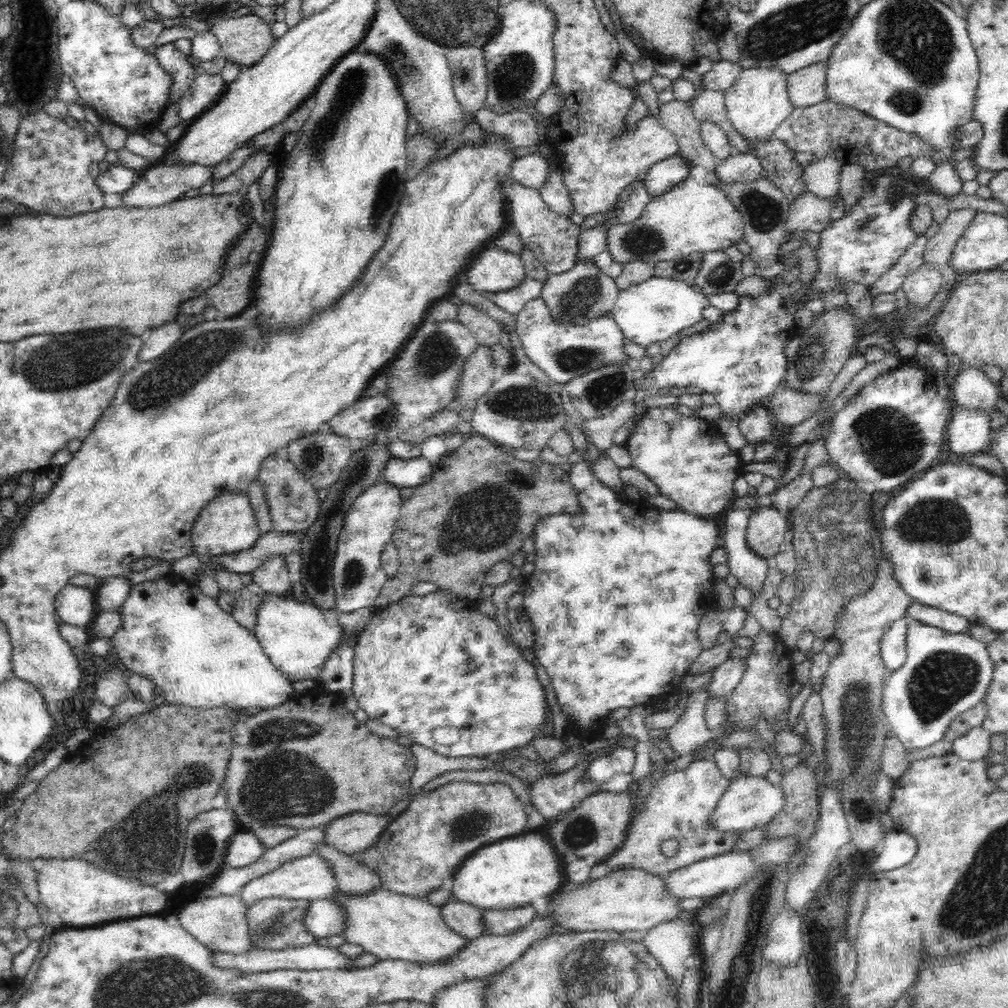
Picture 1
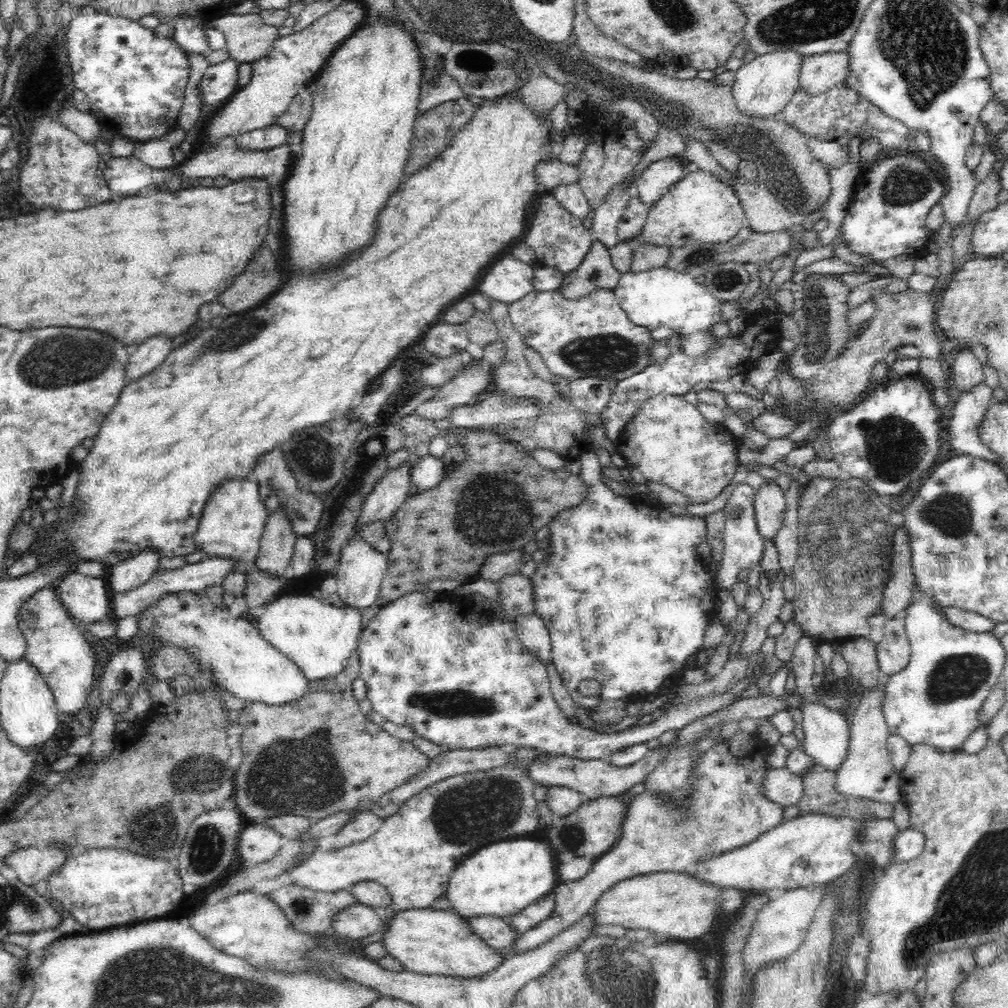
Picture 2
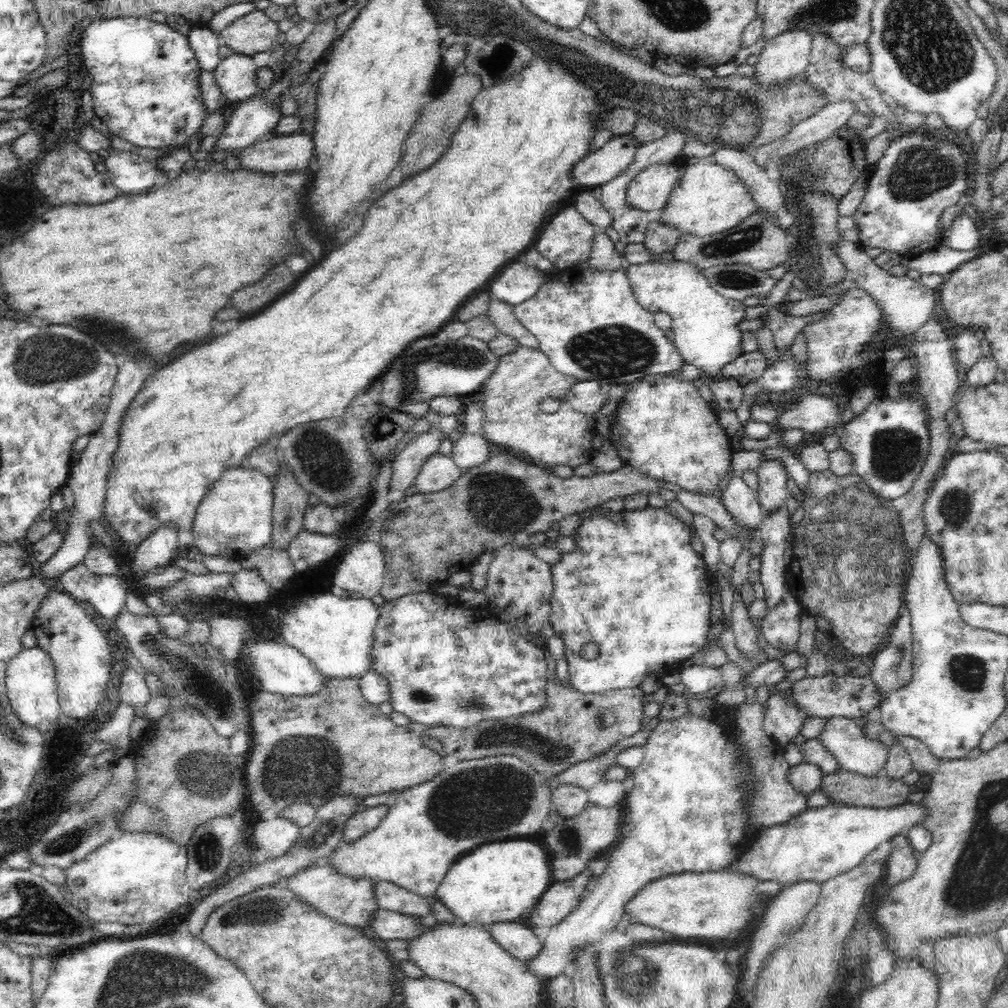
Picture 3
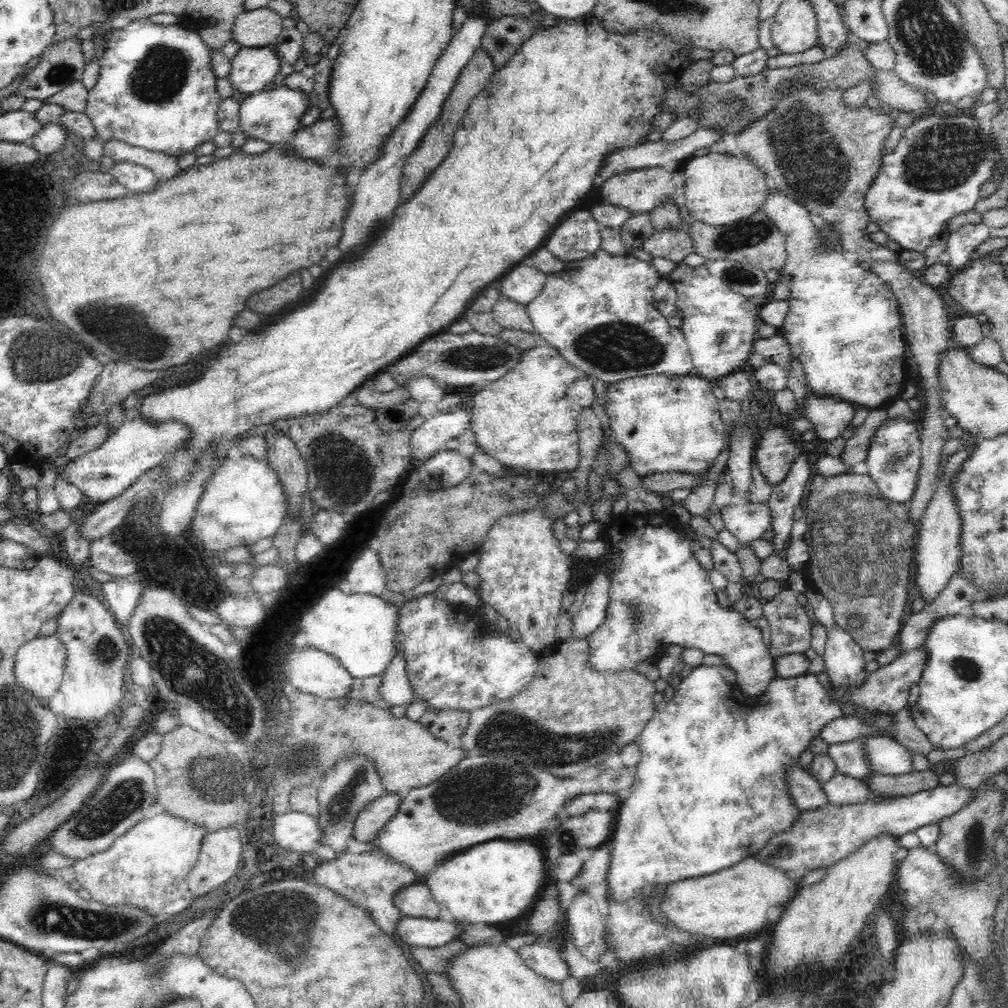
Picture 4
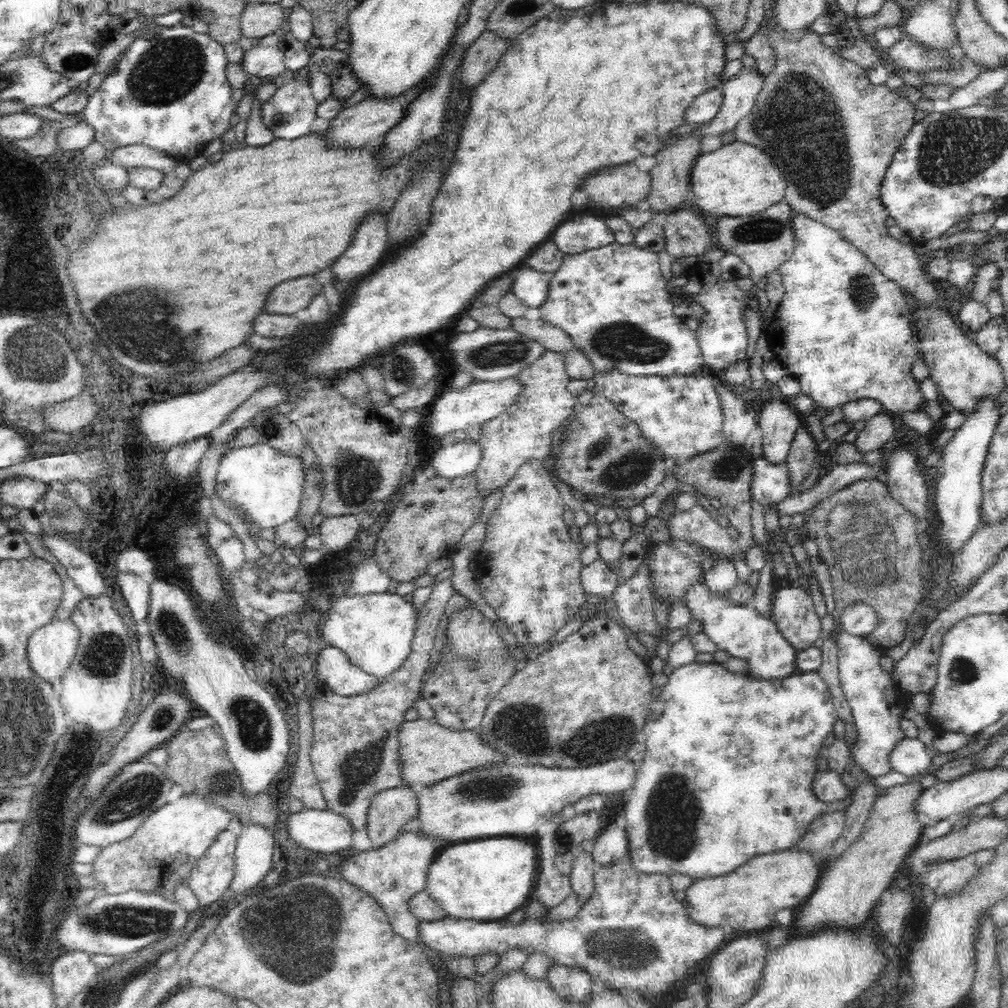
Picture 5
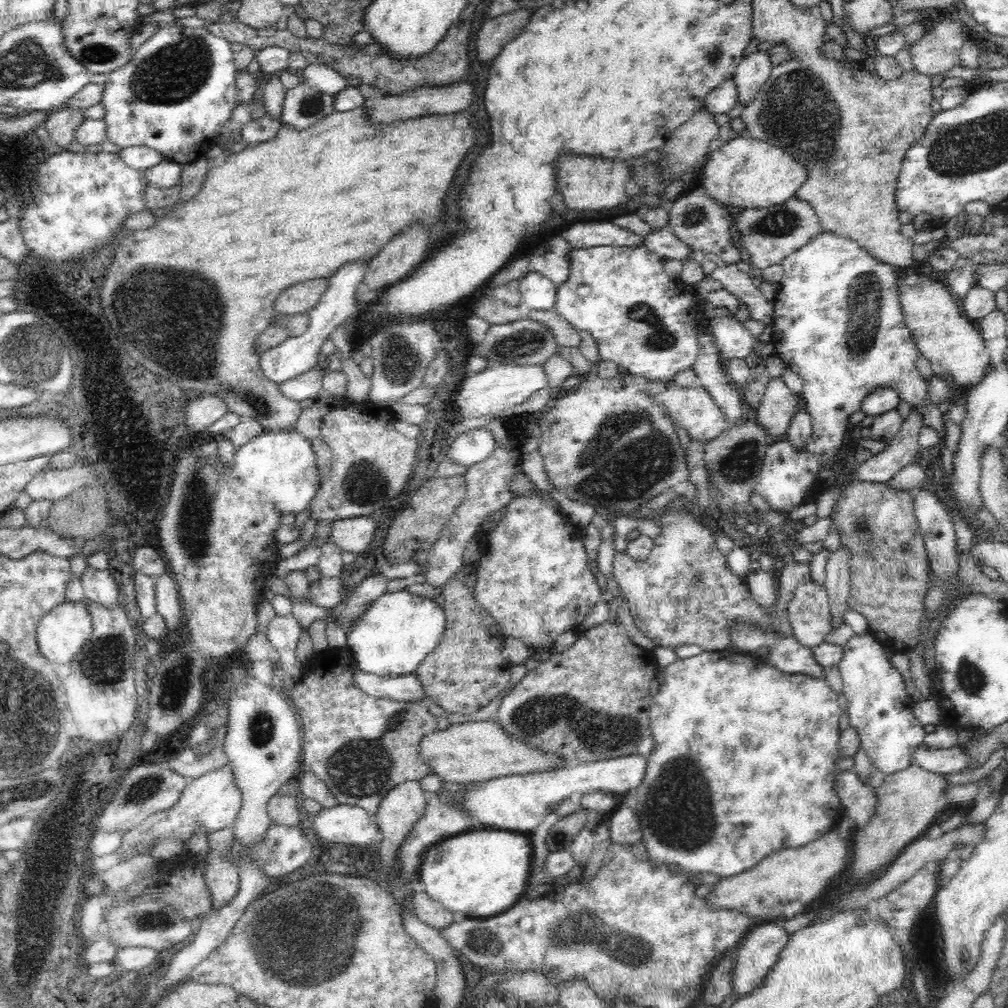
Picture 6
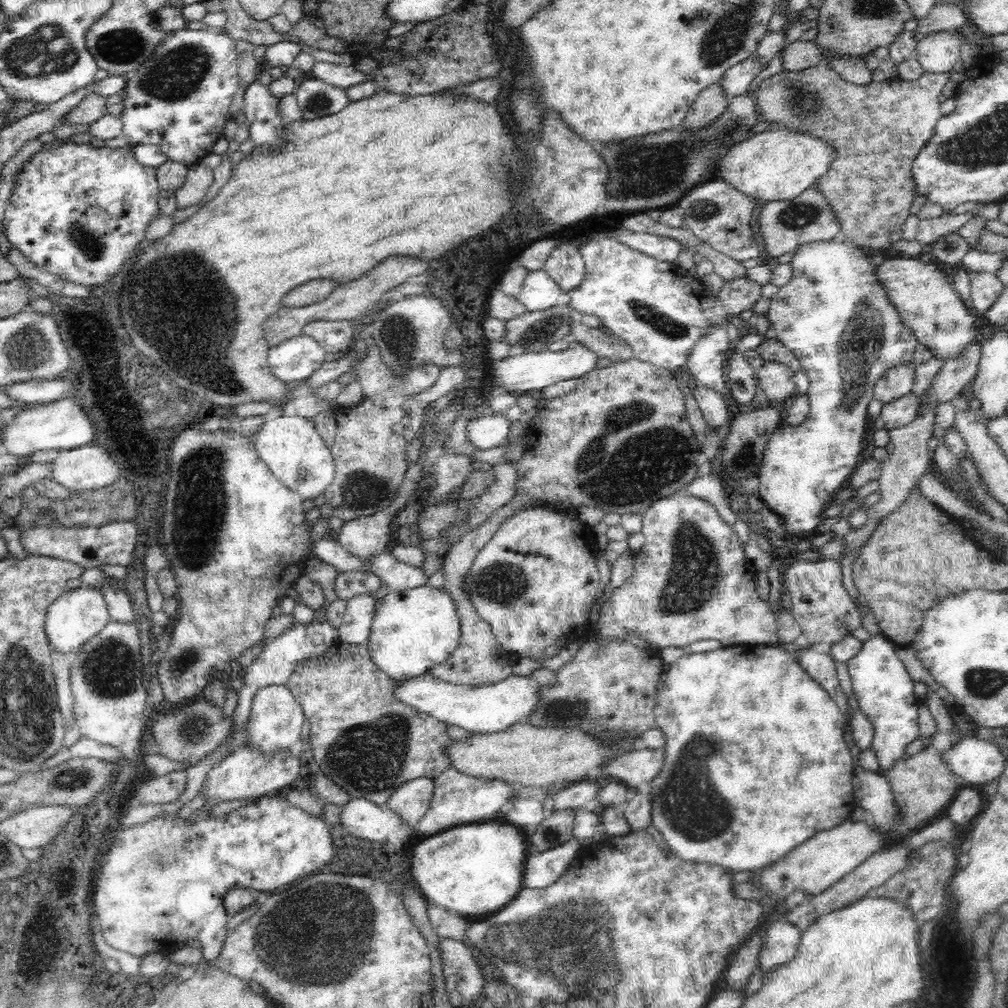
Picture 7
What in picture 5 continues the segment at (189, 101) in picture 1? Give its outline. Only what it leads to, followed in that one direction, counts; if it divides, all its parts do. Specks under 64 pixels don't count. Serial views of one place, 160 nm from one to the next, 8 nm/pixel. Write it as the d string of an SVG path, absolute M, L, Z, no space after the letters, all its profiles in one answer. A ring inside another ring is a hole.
M284 28L278 29L274 34L268 34L261 39L252 50L244 52L244 58L240 63L247 76L266 78L284 73L284 53L278 49L278 42L284 33Z

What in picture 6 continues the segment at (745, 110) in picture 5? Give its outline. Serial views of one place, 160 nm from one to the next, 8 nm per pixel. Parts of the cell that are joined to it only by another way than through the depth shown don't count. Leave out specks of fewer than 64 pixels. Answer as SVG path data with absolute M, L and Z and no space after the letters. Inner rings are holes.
M763 46L754 54L744 57L733 74L737 88L737 102L744 105L751 103L764 86L764 82L770 78L773 68L768 55L768 46Z

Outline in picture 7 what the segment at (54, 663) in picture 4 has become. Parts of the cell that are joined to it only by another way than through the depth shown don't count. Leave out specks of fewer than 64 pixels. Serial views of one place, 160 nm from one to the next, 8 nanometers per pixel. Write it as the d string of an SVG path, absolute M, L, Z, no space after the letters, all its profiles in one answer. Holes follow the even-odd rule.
M85 586L66 590L47 610L45 635L49 645L58 652L76 654L111 619L107 608L103 592L97 588Z

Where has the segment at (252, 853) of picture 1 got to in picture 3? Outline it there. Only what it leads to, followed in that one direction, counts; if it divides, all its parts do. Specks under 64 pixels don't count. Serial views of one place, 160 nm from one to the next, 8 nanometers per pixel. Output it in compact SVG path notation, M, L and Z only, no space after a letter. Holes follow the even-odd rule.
M282 817L258 822L252 830L252 844L258 849L264 848L270 858L277 858L292 848L299 837L300 829L300 826Z

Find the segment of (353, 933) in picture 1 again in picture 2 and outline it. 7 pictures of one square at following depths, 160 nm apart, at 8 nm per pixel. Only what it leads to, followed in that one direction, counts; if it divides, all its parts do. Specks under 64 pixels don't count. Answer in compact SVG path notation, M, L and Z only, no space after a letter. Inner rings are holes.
M432 906L425 909L399 910L391 914L388 919L383 919L382 943L386 947L386 953L402 964L404 970L416 974L478 978L483 974L496 970L504 958L501 952L486 945L483 939L472 933L468 923L462 918L456 909L434 909Z

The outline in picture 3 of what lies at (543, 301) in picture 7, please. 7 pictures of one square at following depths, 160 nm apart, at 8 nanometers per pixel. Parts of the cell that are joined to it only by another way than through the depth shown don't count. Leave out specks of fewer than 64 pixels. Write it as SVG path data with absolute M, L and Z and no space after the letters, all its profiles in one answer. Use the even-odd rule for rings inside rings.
M519 261L510 263L494 277L486 290L491 299L498 299L516 306L532 298L542 286L547 275Z

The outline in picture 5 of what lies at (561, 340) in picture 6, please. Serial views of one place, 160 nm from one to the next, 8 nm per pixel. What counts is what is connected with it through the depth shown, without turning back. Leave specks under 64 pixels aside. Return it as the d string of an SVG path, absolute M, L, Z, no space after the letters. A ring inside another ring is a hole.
M524 318L511 319L511 328L544 348L566 353L574 349L573 340L561 329L542 319L529 320Z

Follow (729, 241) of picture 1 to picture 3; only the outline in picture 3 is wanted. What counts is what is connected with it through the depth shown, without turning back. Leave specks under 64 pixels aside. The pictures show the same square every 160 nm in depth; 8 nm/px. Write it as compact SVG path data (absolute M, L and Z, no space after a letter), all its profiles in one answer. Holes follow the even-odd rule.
M715 162L696 163L681 170L680 182L672 189L662 209L659 222L675 226L680 232L694 236L710 236L730 230L758 208L746 185L734 174Z

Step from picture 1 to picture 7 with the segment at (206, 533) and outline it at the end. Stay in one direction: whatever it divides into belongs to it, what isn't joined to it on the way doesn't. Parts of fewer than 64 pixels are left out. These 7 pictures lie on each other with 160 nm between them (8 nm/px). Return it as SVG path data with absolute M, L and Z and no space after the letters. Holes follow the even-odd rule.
M282 415L265 423L257 431L256 453L268 464L272 477L300 496L302 501L313 500L332 484L336 466L330 447L326 445L312 420L301 416Z

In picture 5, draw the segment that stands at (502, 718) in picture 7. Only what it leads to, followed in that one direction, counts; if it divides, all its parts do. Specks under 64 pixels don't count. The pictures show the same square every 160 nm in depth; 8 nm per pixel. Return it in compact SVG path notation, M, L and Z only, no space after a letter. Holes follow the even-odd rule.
M324 646L319 651L314 668L319 686L327 686L332 692L344 696L364 694L381 683L380 677L366 674L354 666L346 653L335 646Z

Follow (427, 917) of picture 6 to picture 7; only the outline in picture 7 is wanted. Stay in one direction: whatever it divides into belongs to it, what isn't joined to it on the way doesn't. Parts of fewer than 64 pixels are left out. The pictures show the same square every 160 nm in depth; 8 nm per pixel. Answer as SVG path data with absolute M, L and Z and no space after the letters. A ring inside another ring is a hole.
M426 903L427 915L438 936L463 942L468 923L460 914L448 912L442 907Z

